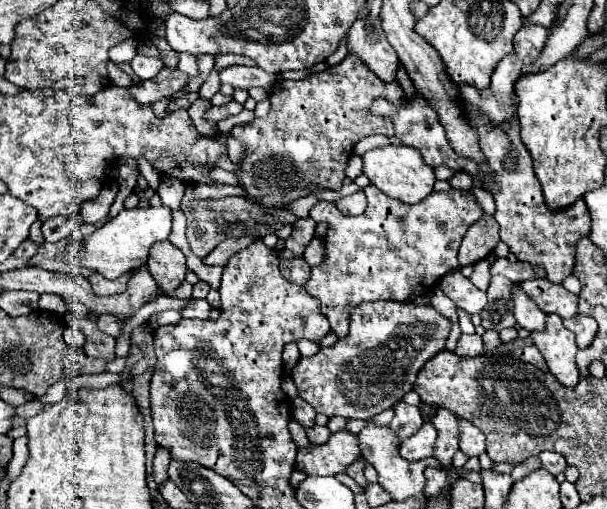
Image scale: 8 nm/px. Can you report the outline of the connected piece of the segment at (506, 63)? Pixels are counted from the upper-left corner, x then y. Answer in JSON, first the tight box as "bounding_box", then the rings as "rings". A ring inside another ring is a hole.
{"bounding_box":[459,24,591,284],"rings":[[[525,24],[513,40],[515,54],[499,62],[497,70],[493,72],[491,86],[485,90],[477,90],[473,86],[459,86],[459,92],[465,118],[473,128],[479,130],[481,150],[487,156],[487,164],[495,170],[495,176],[489,176],[487,182],[497,204],[495,220],[499,222],[501,228],[501,240],[511,248],[517,260],[543,266],[547,270],[547,280],[561,284],[573,272],[575,248],[579,238],[589,234],[591,228],[589,210],[583,198],[577,200],[567,210],[555,212],[547,208],[541,184],[533,174],[531,154],[527,152],[525,144],[519,138],[519,120],[511,106],[513,86],[521,72],[521,66],[529,64],[539,56],[545,40],[547,40],[547,28],[539,24]]]}

